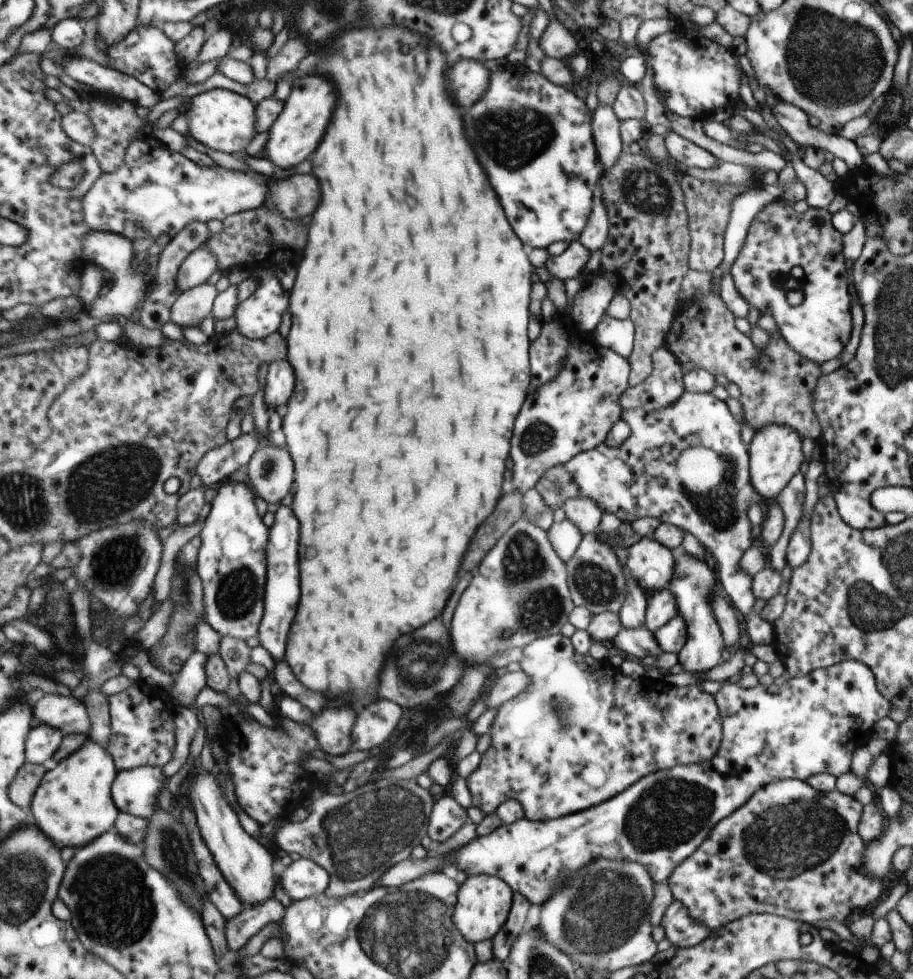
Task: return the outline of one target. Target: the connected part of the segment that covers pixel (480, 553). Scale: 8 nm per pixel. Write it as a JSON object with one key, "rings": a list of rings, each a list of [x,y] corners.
{"rings":[[[507,489],[502,499],[488,518],[488,522],[483,523],[484,528],[478,530],[476,534],[476,544],[472,544],[472,550],[467,552],[467,559],[464,560],[465,572],[475,571],[477,566],[482,562],[486,553],[498,542],[498,539],[520,518],[523,516],[523,495],[522,492]]]}

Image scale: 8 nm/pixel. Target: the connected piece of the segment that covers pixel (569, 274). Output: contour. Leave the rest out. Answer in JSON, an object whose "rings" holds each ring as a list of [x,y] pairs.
{"rings":[[[579,240],[572,241],[568,248],[560,255],[549,255],[545,267],[552,277],[562,281],[572,278],[585,278],[586,262],[591,253]]]}

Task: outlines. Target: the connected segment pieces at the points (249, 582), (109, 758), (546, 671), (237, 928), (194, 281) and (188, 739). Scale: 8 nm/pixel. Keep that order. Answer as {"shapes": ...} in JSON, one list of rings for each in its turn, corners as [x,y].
{"shapes":[[[[229,479],[212,491],[212,512],[202,532],[203,545],[198,572],[204,580],[207,620],[223,637],[250,640],[258,637],[267,614],[268,547],[270,527],[266,526],[251,484]]],[[[88,740],[84,748],[75,752],[68,760],[62,762],[53,770],[48,771],[47,778],[40,785],[35,796],[32,812],[38,828],[48,834],[62,849],[66,846],[84,848],[84,846],[88,846],[94,840],[99,839],[103,834],[110,832],[115,828],[121,813],[113,795],[113,788],[116,779],[119,778],[120,771],[115,756],[112,756],[109,749],[104,748],[104,745],[100,744],[99,741]]],[[[568,622],[562,627],[559,634],[533,640],[522,649],[523,655],[519,664],[521,670],[524,670],[530,676],[530,682],[524,692],[520,692],[516,698],[507,700],[498,707],[498,714],[496,714],[489,730],[492,743],[486,752],[481,755],[478,768],[466,778],[466,784],[472,797],[472,806],[482,810],[485,815],[494,814],[500,804],[510,799],[519,802],[524,811],[524,817],[532,821],[552,820],[582,812],[582,810],[590,808],[592,804],[596,806],[596,804],[610,800],[647,774],[663,771],[676,765],[707,763],[708,760],[712,760],[718,754],[719,747],[722,746],[723,721],[715,695],[704,692],[699,684],[677,687],[664,680],[654,681],[646,676],[636,680],[628,678],[618,668],[610,665],[609,659],[596,660],[589,653],[582,654],[575,649],[571,642],[571,636],[576,632],[576,629]]],[[[274,897],[259,907],[248,906],[240,916],[226,921],[228,948],[240,952],[249,942],[260,934],[272,922],[282,922],[286,918],[287,908]]],[[[208,245],[201,246],[193,252],[180,267],[178,286],[183,292],[202,286],[219,271],[218,258],[212,254]]],[[[184,705],[179,706],[180,716],[176,716],[176,724],[179,729],[179,746],[178,750],[175,752],[175,758],[172,762],[164,767],[164,774],[168,776],[168,780],[178,774],[190,760],[192,756],[192,744],[198,736],[198,730],[200,730],[200,717],[199,712],[194,712],[192,707],[187,707]]]]}

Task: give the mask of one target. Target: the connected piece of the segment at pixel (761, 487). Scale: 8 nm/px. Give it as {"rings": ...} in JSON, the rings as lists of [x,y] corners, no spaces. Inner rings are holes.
{"rings":[[[771,424],[760,428],[755,432],[748,448],[750,482],[755,492],[763,498],[776,498],[804,462],[800,434],[788,425]]]}

